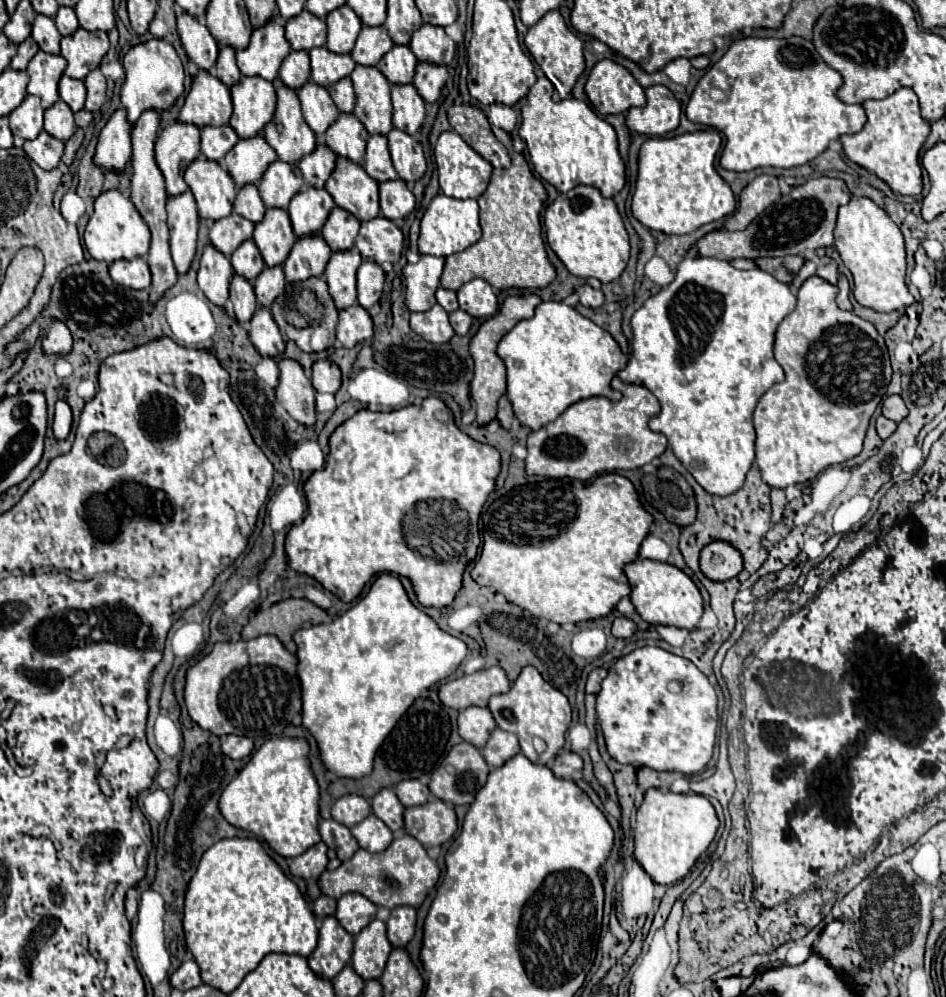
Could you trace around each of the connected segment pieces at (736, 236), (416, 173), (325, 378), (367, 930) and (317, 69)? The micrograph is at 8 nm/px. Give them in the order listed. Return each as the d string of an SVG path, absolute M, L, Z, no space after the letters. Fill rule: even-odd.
M811 178L801 186L791 188L789 194L783 194L775 204L771 204L757 220L753 220L741 232L717 230L709 232L697 240L695 248L699 256L713 256L719 260L735 260L735 258L763 258L763 256L791 256L813 252L817 248L833 246L833 230L837 222L837 208L847 204L851 192L841 178Z
M393 128L389 132L387 140L389 140L391 160L393 160L393 166L399 174L399 178L403 182L407 182L409 186L415 184L417 180L421 180L427 170L427 162L425 162L421 144L413 136L409 136L397 128Z
M319 360L313 364L313 388L317 392L335 394L341 388L341 370L329 360Z
M375 918L355 936L351 966L363 980L375 980L383 972L391 948L393 946L387 940L385 922Z
M325 46L309 50L311 56L311 82L315 82L321 88L329 88L341 78L351 76L355 64L349 54L337 56L329 52Z

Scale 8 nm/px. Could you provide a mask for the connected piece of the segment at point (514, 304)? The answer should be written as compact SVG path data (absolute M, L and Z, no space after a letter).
M527 294L527 296L509 296L501 310L489 318L487 322L483 322L483 326L479 328L479 332L471 338L471 344L469 344L469 350L471 350L471 356L475 360L475 376L473 376L473 382L471 382L471 400L475 402L477 406L477 422L481 426L489 424L495 414L497 414L497 402L499 398L505 394L507 390L507 370L505 370L505 362L497 356L497 344L499 340L521 320L527 320L535 314L535 306L539 306L543 300L537 296L537 294Z

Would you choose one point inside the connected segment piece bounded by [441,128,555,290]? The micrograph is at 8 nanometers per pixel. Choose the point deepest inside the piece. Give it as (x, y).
(511, 254)

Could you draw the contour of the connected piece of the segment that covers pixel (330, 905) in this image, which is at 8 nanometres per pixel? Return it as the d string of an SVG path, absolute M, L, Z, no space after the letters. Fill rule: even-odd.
M321 894L321 896L313 902L313 912L315 912L317 918L325 918L325 916L335 914L335 906L337 906L337 900L335 900L335 898Z

